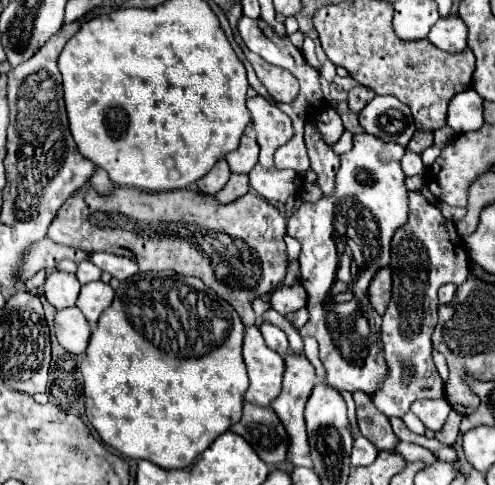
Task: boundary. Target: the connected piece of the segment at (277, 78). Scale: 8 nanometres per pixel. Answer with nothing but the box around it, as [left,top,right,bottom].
[246,54,298,102]

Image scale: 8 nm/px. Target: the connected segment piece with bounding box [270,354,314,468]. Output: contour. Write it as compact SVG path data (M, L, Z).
M286 354L284 362L286 362L284 388L282 388L280 396L270 404L270 408L276 412L276 416L280 416L280 422L284 424L284 430L288 432L290 444L288 444L288 460L286 462L290 462L292 466L312 468L306 426L304 426L304 406L306 406L306 400L314 388L314 366L306 360L306 356L298 356L298 354Z

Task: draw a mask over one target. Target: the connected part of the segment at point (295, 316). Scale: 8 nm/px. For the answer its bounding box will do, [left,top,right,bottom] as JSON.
[286,308,308,328]

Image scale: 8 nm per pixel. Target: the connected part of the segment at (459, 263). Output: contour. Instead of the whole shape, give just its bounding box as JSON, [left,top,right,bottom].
[372,192,468,418]

